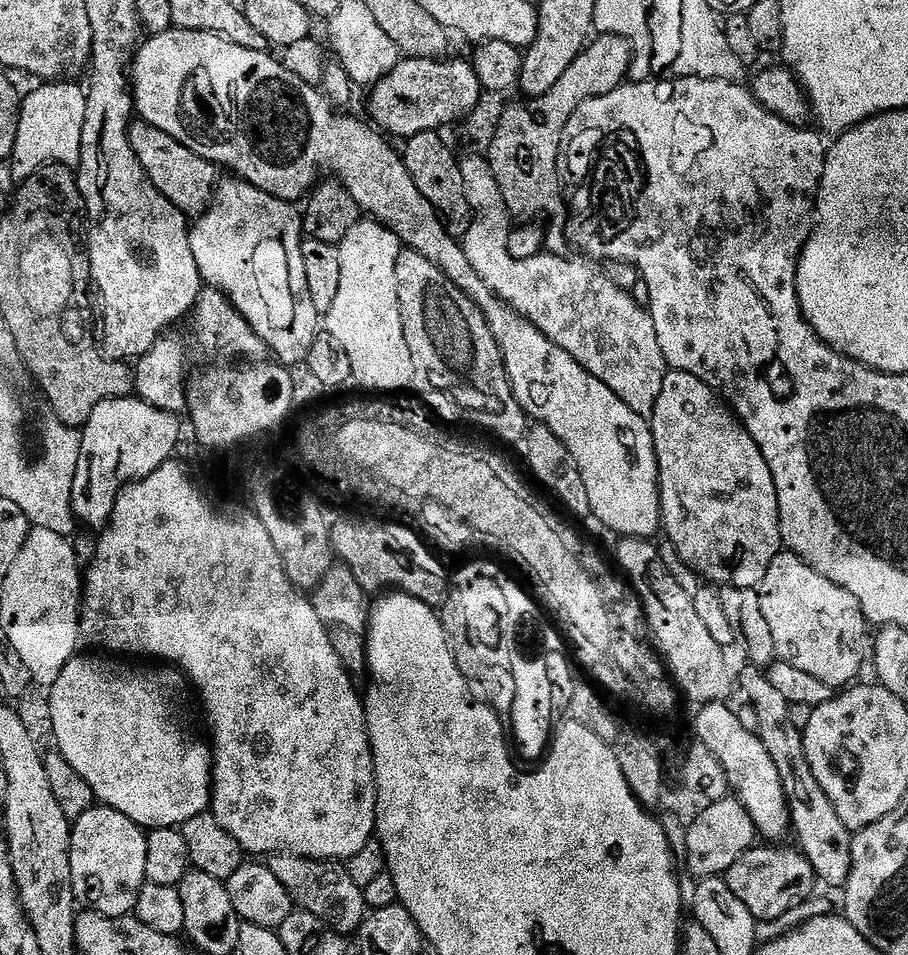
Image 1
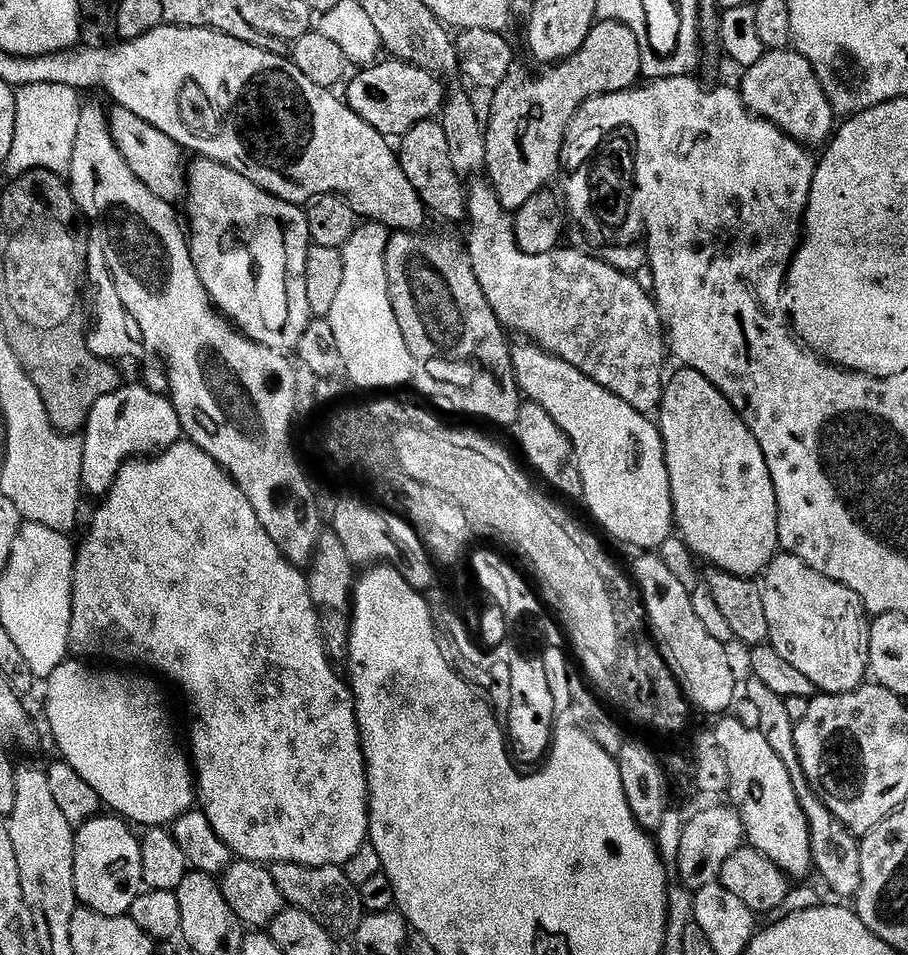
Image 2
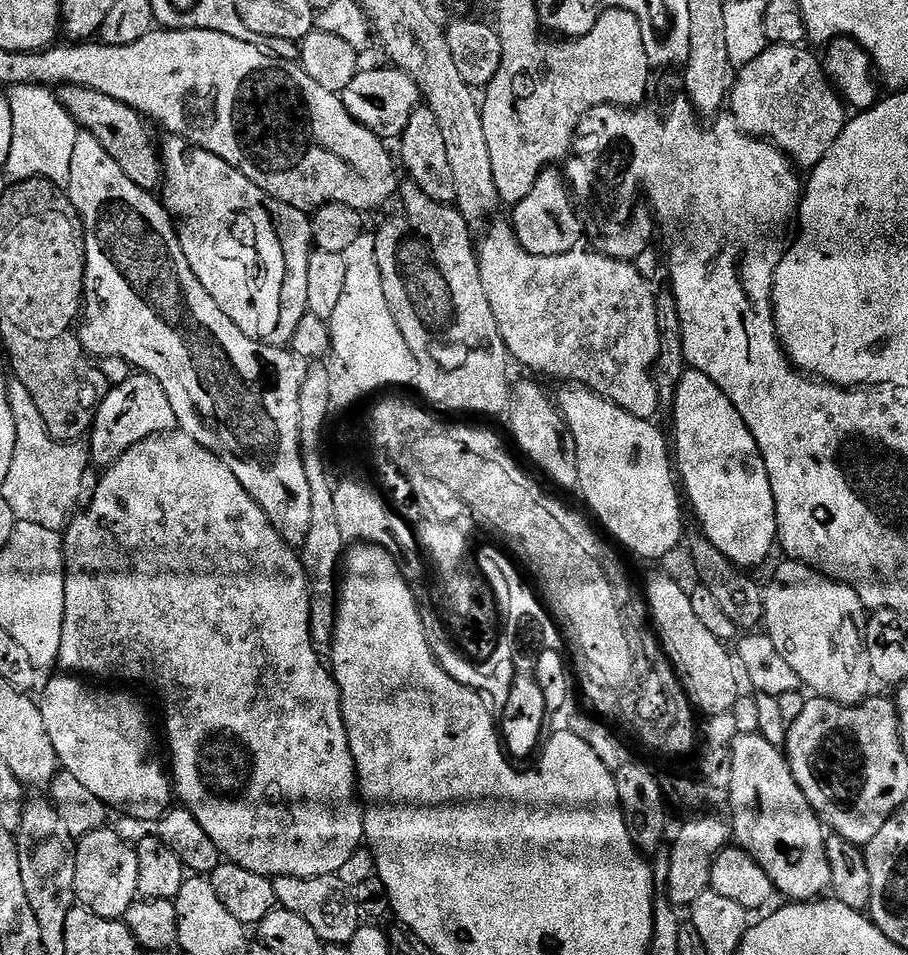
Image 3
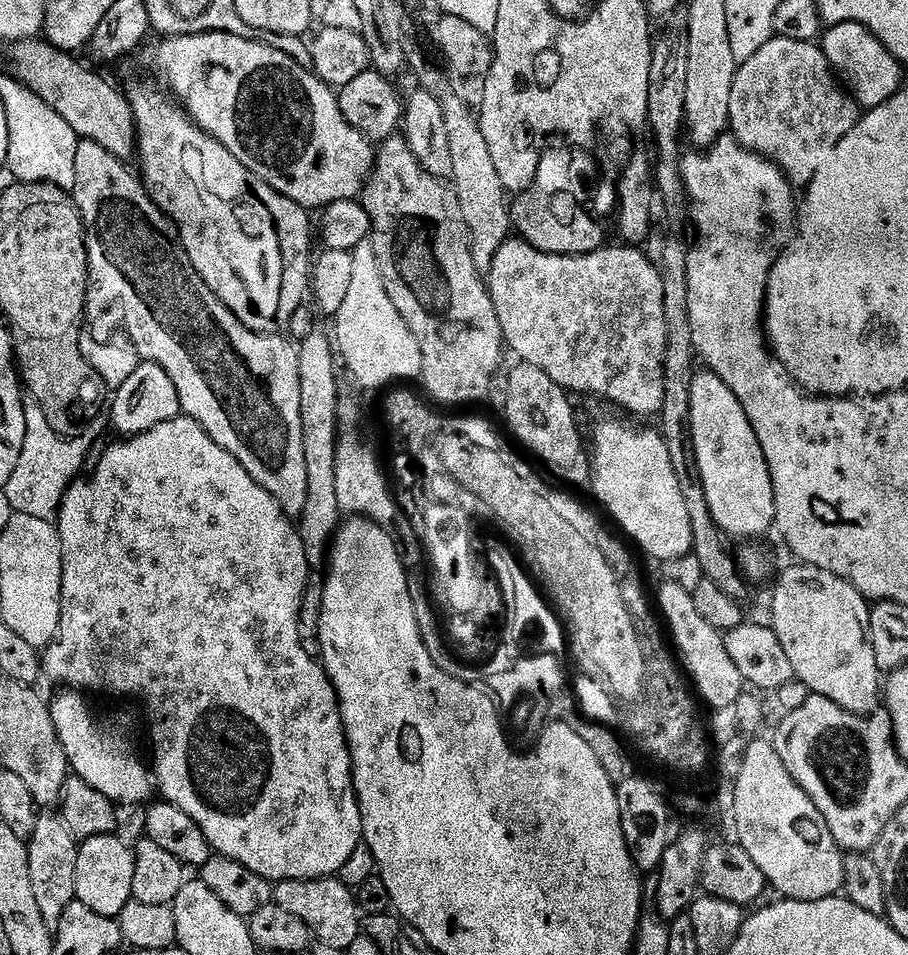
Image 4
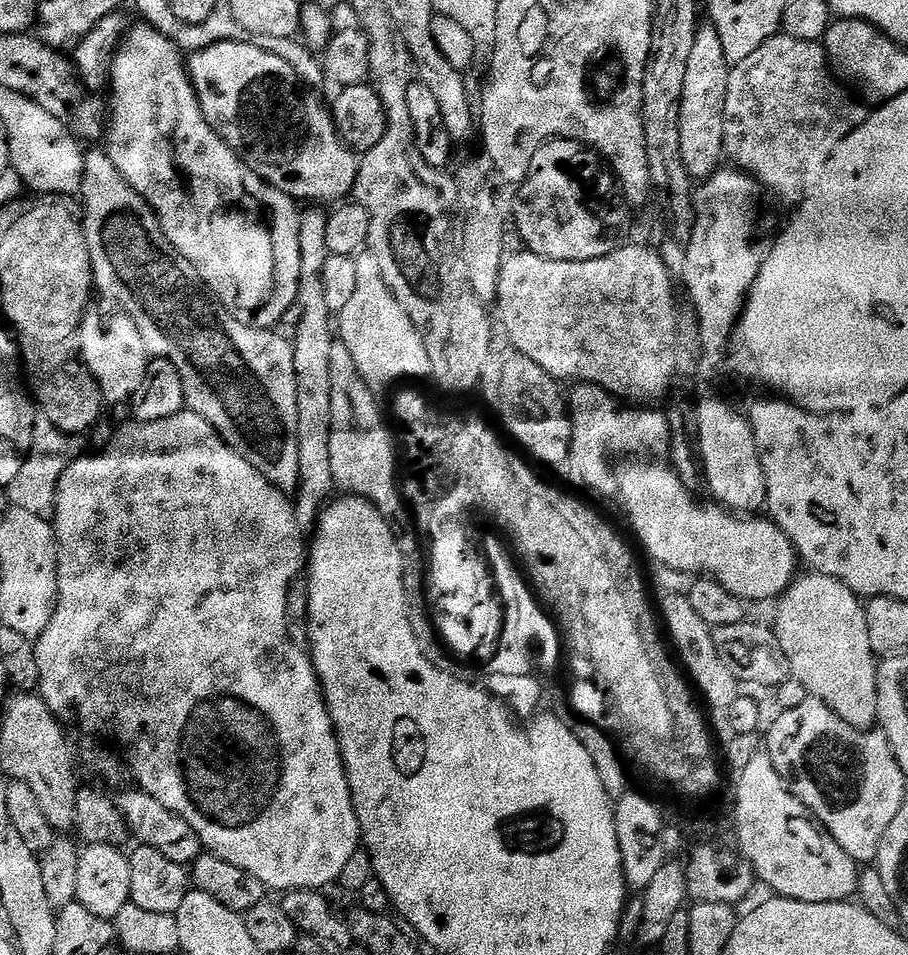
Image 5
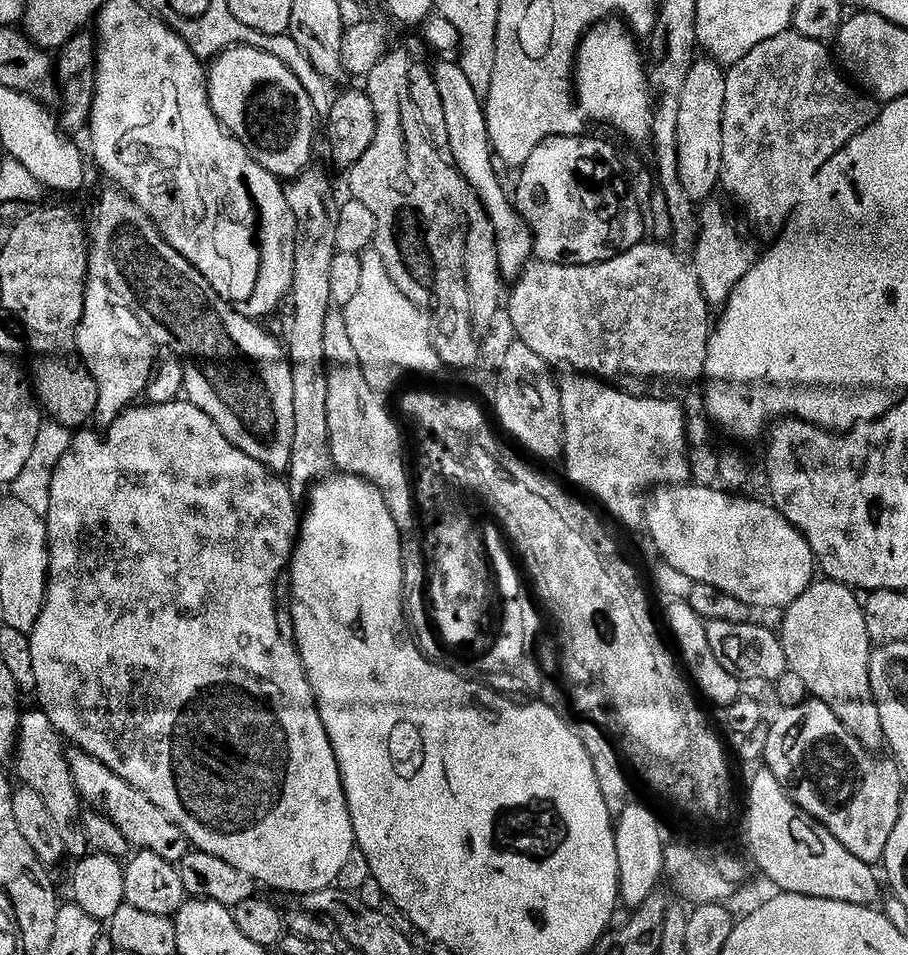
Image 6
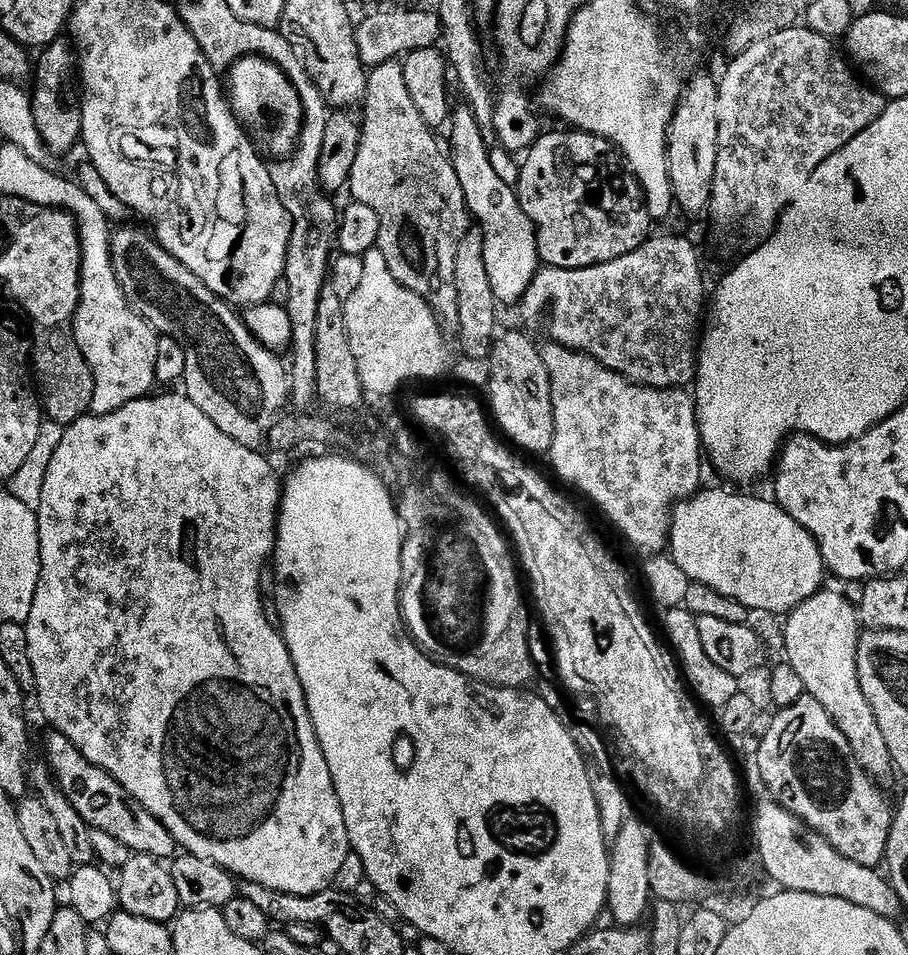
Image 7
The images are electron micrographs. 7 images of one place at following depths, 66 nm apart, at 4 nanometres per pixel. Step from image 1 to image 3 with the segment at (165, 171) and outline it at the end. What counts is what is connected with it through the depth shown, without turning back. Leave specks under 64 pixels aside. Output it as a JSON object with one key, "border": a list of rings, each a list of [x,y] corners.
{"border":[[[66,84],[59,89],[58,97],[62,107],[85,132],[92,132],[94,138],[106,146],[106,152],[122,166],[126,178],[134,182],[134,186],[142,186],[142,190],[155,193],[162,184],[162,152],[158,140],[152,137],[149,121],[136,109],[118,102],[118,98],[110,98],[110,94],[102,94],[98,90],[90,90],[86,86]]]}

